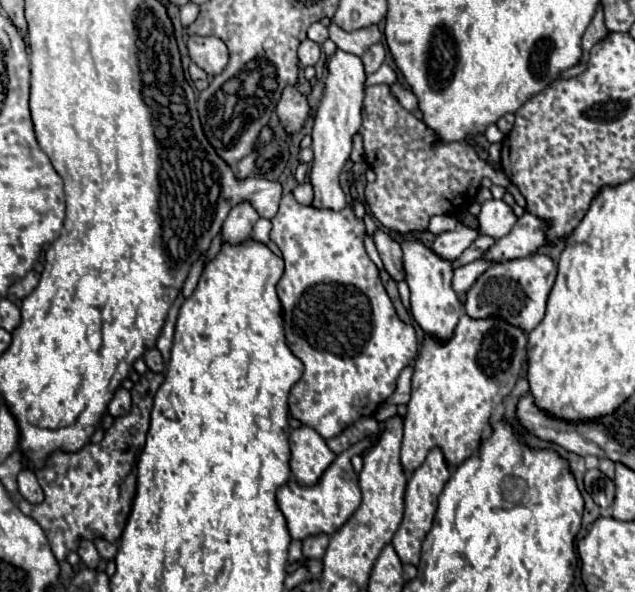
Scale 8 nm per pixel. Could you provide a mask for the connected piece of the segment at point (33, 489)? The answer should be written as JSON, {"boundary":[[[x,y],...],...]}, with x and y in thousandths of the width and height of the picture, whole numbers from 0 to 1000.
{"boundary":[[[36,792],[27,806],[30,816],[30,833],[46,846],[46,850],[65,850],[68,846],[68,829],[58,816],[58,806],[49,792]]]}

